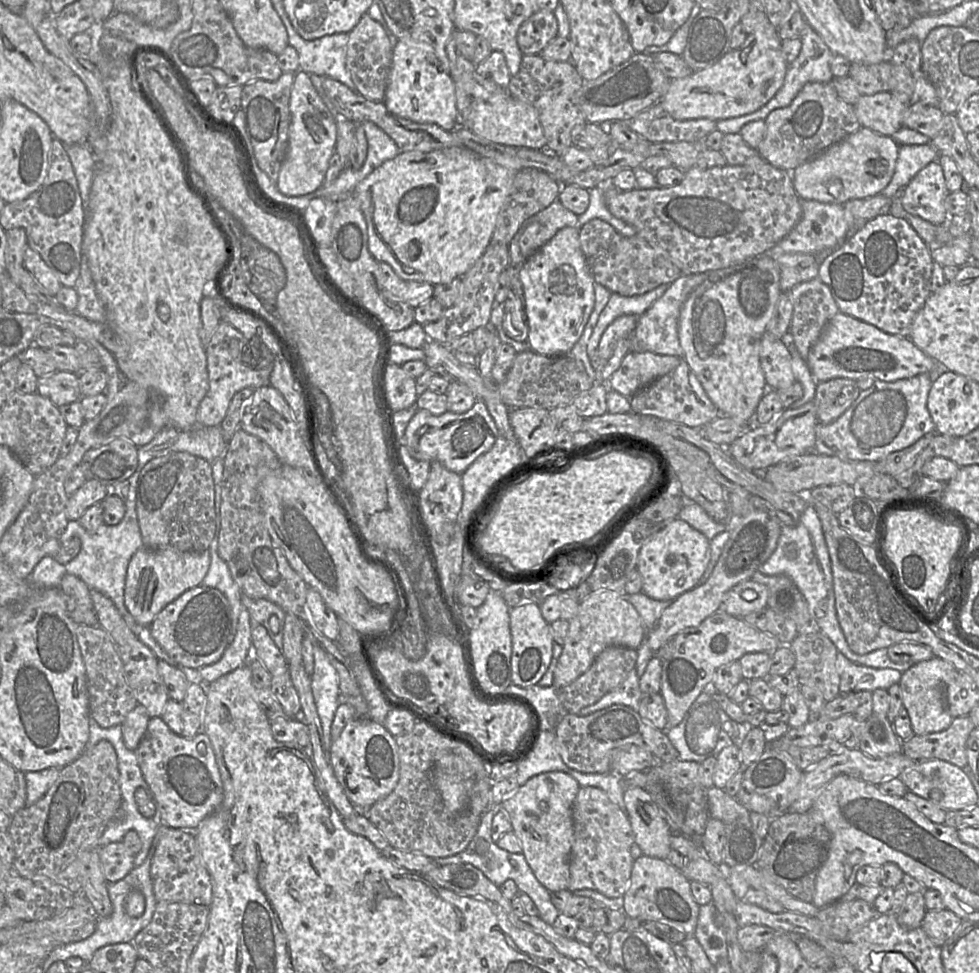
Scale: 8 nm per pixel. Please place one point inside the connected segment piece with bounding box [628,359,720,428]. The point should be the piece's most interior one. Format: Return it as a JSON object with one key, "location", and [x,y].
{"location":[678,396]}

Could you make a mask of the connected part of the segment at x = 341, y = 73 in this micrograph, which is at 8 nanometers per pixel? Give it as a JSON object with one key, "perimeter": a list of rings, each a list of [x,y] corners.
{"perimeter":[[[288,18],[281,20],[288,34],[288,45],[294,47],[299,55],[299,70],[320,77],[333,78],[350,89],[355,89],[345,65],[349,33],[337,33],[315,40],[304,40],[294,30]]]}

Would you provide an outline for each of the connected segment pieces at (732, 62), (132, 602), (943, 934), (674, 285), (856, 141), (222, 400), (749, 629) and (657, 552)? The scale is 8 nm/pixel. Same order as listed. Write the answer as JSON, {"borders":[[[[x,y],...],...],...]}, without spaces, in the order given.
{"borders":[[[[766,18],[756,26],[753,33],[748,34],[738,48],[729,51],[712,66],[694,71],[685,78],[671,80],[659,102],[676,120],[707,118],[718,121],[753,113],[764,106],[783,85],[788,63],[782,54],[781,43],[777,28]]],[[[140,548],[127,568],[124,602],[139,625],[150,626],[158,613],[186,590],[201,585],[210,566],[209,551],[180,552],[166,548]]],[[[931,910],[926,912],[922,927],[931,941],[941,948],[962,922],[959,916],[949,910]]],[[[708,273],[684,274],[670,283],[666,292],[642,314],[630,337],[630,352],[652,352],[660,355],[683,357],[678,337],[680,311],[689,295],[708,279]]],[[[860,127],[824,152],[791,171],[794,189],[802,200],[844,204],[880,194],[895,172],[899,144],[891,137]]],[[[225,303],[225,305],[221,307],[220,319],[221,322],[211,340],[205,345],[209,390],[201,401],[197,411],[197,426],[200,427],[219,426],[227,414],[233,396],[238,391],[244,388],[256,389],[269,385],[270,375],[274,368],[276,358],[282,356],[282,349],[286,350],[290,358],[287,348],[275,334],[271,325],[242,311],[241,307],[236,308],[233,305]]],[[[718,611],[696,627],[689,627],[673,637],[674,647],[666,658],[661,659],[661,687],[668,714],[667,729],[681,722],[684,715],[712,682],[716,670],[728,663],[738,661],[743,655],[754,652],[771,654],[781,646],[772,635],[748,625],[743,618]]],[[[675,519],[653,534],[641,547],[636,569],[642,576],[642,593],[655,600],[673,601],[695,588],[710,561],[710,541],[687,522]]]]}

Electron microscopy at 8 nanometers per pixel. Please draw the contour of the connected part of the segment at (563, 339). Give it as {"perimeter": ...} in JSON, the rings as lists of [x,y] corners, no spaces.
{"perimeter":[[[564,227],[519,269],[529,332],[530,350],[544,356],[564,356],[581,337],[595,304],[594,280],[589,273],[579,240],[579,229]]]}

